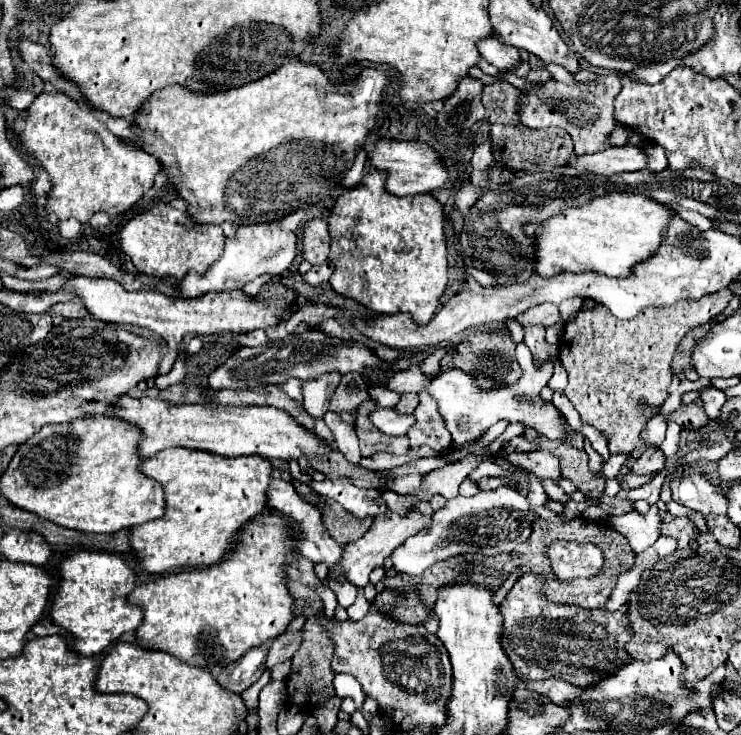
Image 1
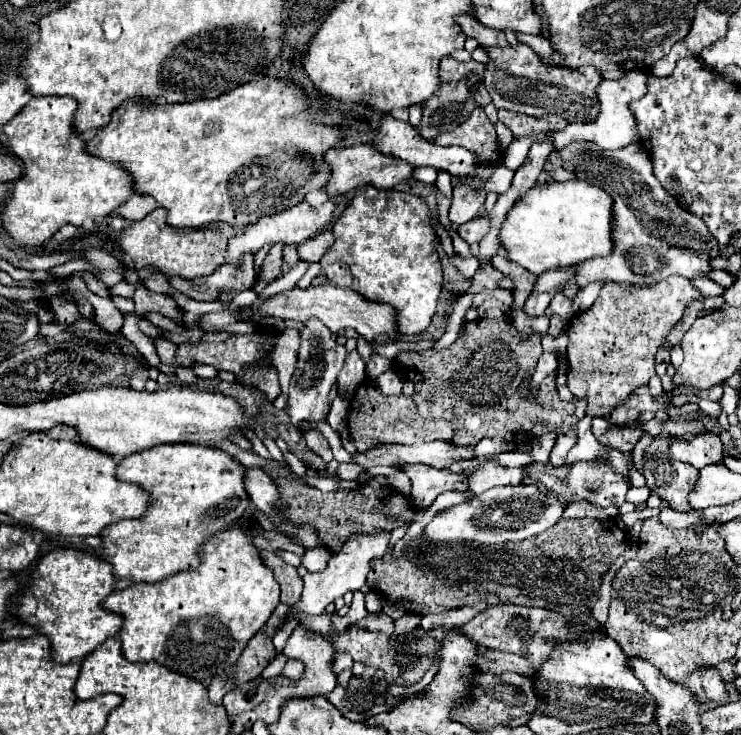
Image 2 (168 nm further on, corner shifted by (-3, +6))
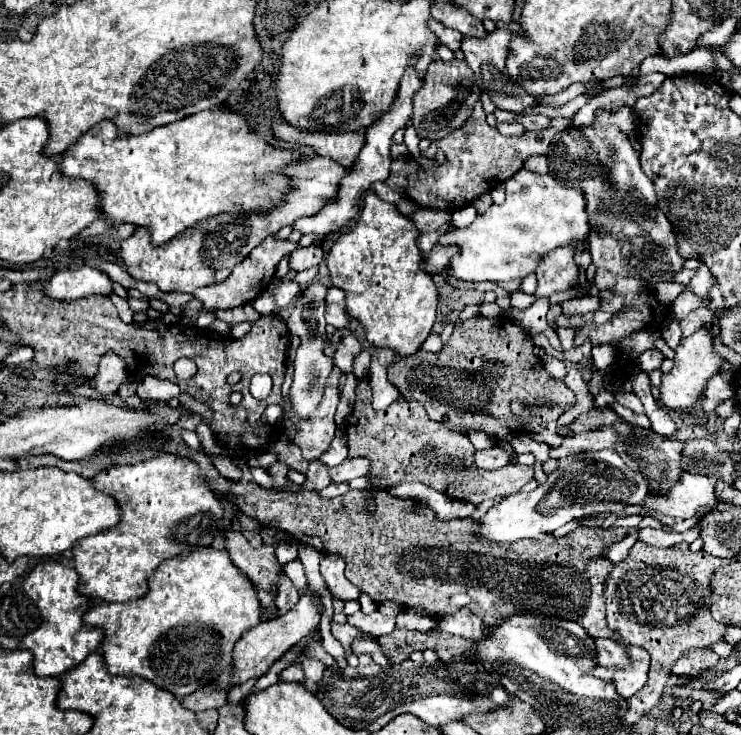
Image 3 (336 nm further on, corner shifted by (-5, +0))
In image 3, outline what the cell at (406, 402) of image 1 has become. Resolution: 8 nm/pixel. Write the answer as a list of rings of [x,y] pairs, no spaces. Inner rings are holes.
[[[364,380],[356,386],[356,402],[354,412],[350,414],[346,438],[350,458],[366,456],[370,458],[370,476],[374,478],[374,486],[390,488],[402,482],[422,482],[440,488],[440,478],[448,486],[446,494],[480,504],[486,498],[504,496],[510,492],[518,492],[524,484],[534,478],[534,466],[504,466],[498,470],[480,470],[472,456],[474,446],[466,434],[452,432],[444,426],[434,426],[426,414],[426,410],[418,402],[400,400],[394,402],[388,410],[378,412],[372,408],[372,394],[370,388],[364,386]],[[424,444],[424,450],[422,450]],[[464,458],[464,460],[462,460]]]

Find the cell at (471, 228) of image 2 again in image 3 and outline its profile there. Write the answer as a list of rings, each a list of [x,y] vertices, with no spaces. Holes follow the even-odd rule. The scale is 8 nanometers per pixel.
[[[436,244],[432,248],[432,252],[426,256],[426,270],[430,274],[442,272],[442,268],[446,268],[446,264],[450,262],[450,258],[454,258],[454,254],[458,254],[458,252],[460,252],[460,248],[454,246],[454,244],[448,244],[448,246]]]

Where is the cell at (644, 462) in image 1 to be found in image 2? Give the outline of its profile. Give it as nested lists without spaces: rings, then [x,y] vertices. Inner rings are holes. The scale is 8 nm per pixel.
[[[686,434],[672,438],[670,452],[674,458],[682,458],[698,470],[706,464],[720,464],[724,460],[724,446],[716,434]]]

